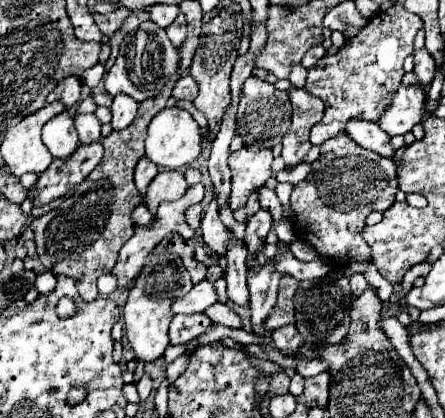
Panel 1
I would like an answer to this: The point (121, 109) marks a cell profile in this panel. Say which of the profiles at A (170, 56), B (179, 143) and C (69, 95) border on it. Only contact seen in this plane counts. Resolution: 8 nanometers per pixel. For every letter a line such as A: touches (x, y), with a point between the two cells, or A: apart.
A: touches (127, 95)
B: apart
C: apart

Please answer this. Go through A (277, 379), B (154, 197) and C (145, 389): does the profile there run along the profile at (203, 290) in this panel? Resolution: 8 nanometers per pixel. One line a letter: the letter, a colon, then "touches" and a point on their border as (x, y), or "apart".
A: apart
B: apart
C: apart

